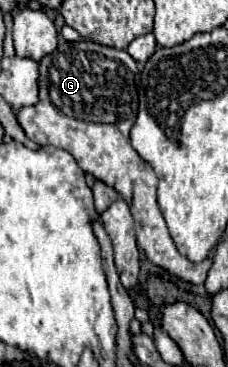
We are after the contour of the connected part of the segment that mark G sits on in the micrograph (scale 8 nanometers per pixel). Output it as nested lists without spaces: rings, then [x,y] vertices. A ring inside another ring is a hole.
[[[87,39],[75,43],[61,41],[53,53],[39,61],[39,101],[33,107],[23,107],[17,113],[17,119],[31,141],[71,153],[85,173],[115,187],[131,207],[137,245],[151,263],[173,277],[203,285],[211,267],[211,257],[195,265],[179,255],[157,205],[157,175],[153,167],[137,155],[129,141],[129,131],[137,119],[137,77],[137,63],[127,51],[97,45]],[[83,119],[113,119],[113,123],[93,123]]]

